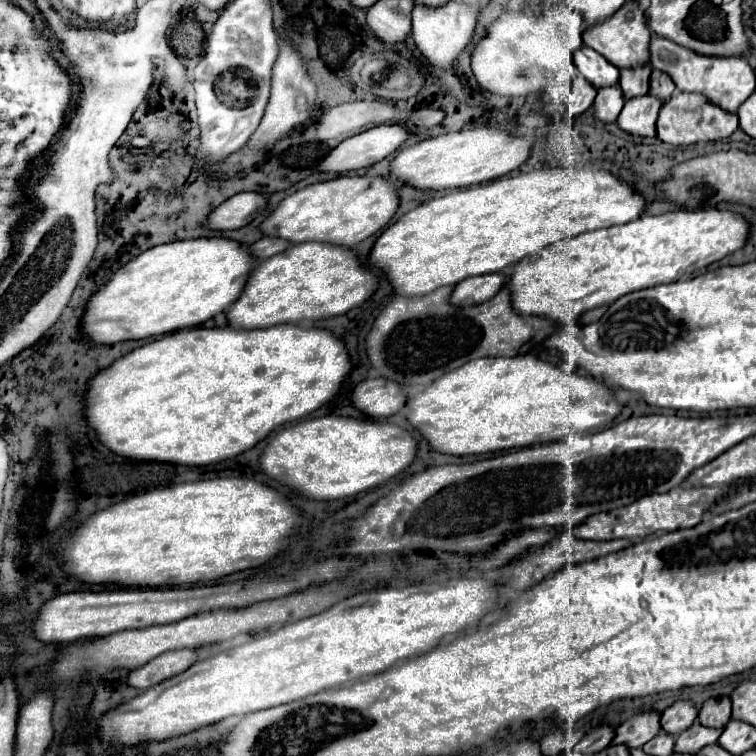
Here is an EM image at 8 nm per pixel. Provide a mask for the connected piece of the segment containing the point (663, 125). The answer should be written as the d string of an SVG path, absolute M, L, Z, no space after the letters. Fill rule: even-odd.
M675 91L671 101L667 101L659 113L657 121L657 137L663 143L675 145L675 147L685 147L693 143L703 143L703 141L719 141L729 137L735 129L739 127L737 115L723 113L723 109L711 105L705 101L703 95L693 95L693 93L679 93Z

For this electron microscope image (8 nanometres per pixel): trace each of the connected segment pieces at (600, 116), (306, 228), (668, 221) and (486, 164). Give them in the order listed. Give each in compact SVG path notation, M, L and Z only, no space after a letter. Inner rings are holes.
M619 87L615 89L599 89L595 103L593 103L593 115L601 123L613 123L623 109L623 93L619 93Z
M341 175L331 181L313 183L287 195L273 213L269 213L259 229L267 237L279 237L291 245L319 241L337 247L355 247L363 239L381 231L397 211L397 189L389 179L369 175Z
M681 209L681 211L671 211L671 213L663 213L655 217L645 215L625 225L597 229L597 231L589 231L577 237L561 239L541 249L535 255L523 257L515 265L515 269L511 267L505 287L511 291L511 303L517 315L523 315L523 317L539 315L545 319L553 319L561 325L575 323L585 311L591 311L601 305L611 305L613 301L617 301L619 297L627 293L687 279L697 269L707 267L709 263L719 261L725 255L731 255L733 251L741 249L747 243L747 237L749 237L749 223L741 215L731 213L731 211Z
M477 127L423 139L411 147L401 149L391 161L389 173L415 189L461 189L507 175L529 157L529 149L531 143L523 137L511 137L491 127Z

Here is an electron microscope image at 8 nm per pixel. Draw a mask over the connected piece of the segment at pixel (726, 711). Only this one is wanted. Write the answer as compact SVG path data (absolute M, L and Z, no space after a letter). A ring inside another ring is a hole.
M709 699L699 711L699 723L713 729L723 729L731 719L731 699Z

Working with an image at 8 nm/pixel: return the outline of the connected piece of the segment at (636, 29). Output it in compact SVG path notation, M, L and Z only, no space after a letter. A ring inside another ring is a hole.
M627 1L611 21L603 21L603 25L595 25L595 29L587 29L583 33L583 43L597 53L601 53L611 65L617 69L637 69L649 63L649 39L651 31L647 29L647 17L639 9L637 1ZM631 13L631 17L627 17Z

